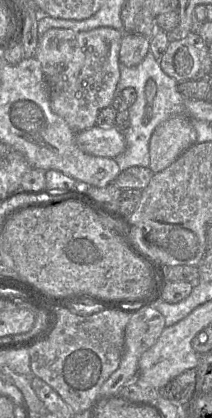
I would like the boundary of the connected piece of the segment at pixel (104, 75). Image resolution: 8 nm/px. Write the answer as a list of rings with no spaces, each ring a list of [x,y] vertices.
[[[98,27],[89,31],[50,28],[39,37],[34,57],[41,63],[51,109],[65,120],[74,133],[96,125],[99,112],[112,104],[120,80],[119,50],[123,34],[123,31],[111,27]]]

